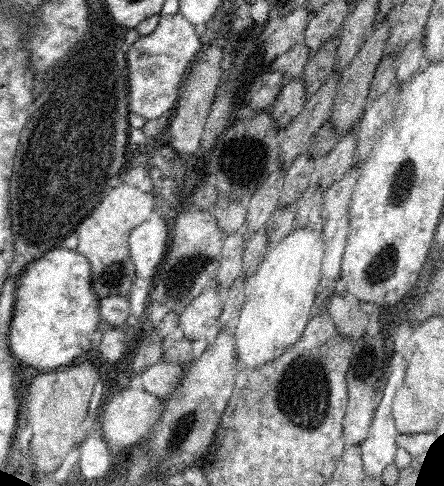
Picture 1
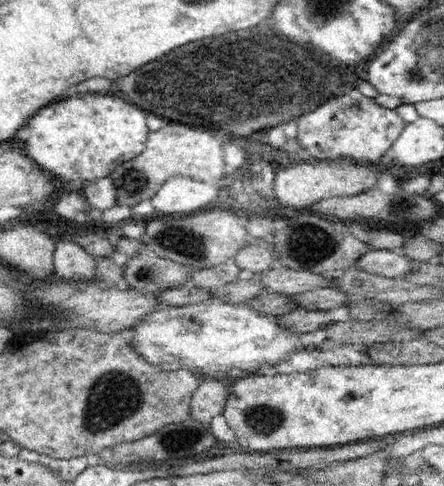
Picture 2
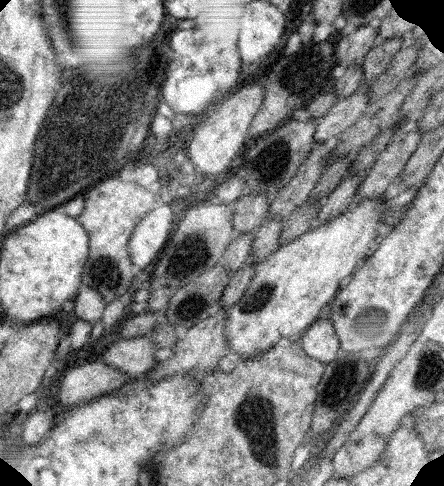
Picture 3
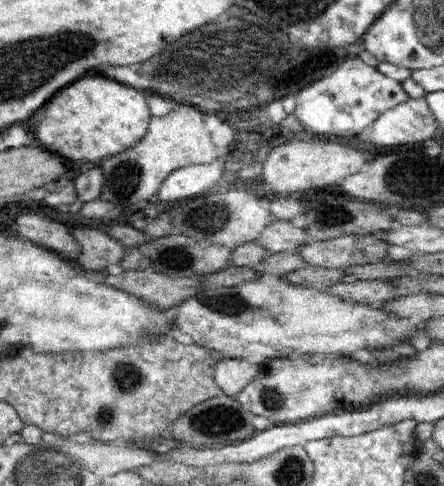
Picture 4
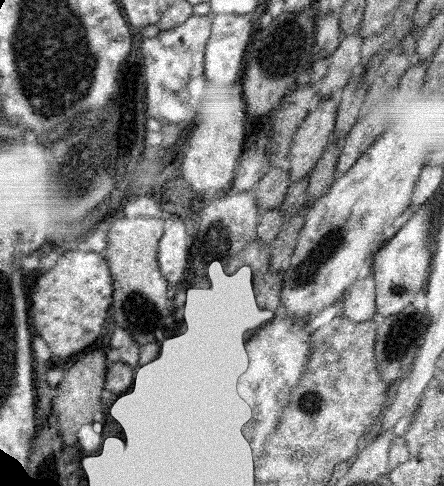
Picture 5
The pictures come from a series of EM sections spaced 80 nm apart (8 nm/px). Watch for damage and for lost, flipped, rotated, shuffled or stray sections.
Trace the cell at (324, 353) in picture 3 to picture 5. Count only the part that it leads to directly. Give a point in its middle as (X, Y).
(360, 303)

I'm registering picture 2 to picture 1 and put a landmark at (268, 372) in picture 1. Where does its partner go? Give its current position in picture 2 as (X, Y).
(118, 357)

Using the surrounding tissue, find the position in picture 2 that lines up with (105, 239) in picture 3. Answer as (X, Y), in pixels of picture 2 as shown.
(152, 164)

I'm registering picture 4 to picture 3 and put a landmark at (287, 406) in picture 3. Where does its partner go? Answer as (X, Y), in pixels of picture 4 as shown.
(157, 396)

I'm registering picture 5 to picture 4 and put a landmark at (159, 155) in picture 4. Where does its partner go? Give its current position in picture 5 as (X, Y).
(135, 264)

